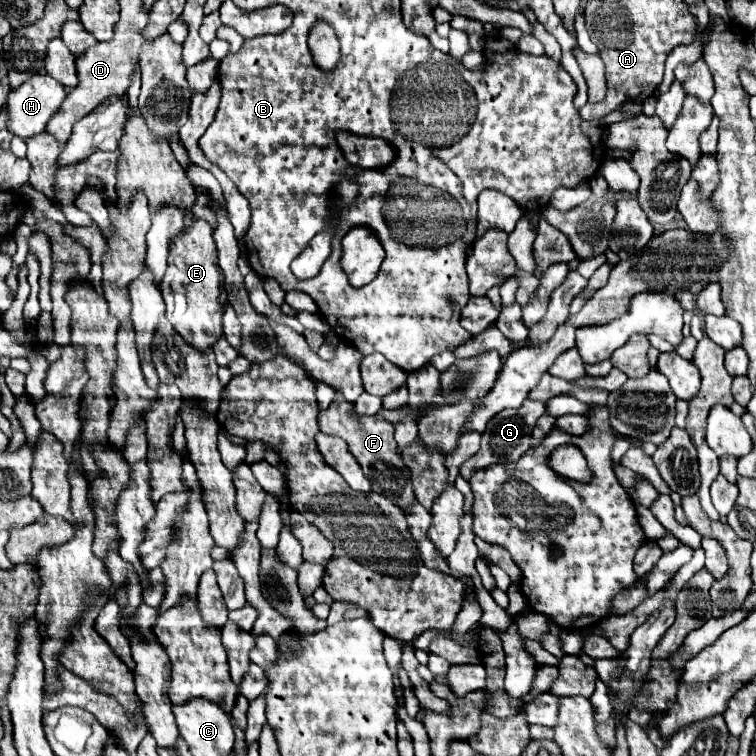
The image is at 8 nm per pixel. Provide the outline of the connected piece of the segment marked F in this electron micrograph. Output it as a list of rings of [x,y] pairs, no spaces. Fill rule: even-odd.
[[[336,396],[332,406],[328,410],[320,412],[318,424],[324,434],[338,436],[348,444],[352,456],[358,460],[366,478],[370,480],[374,492],[388,496],[400,508],[410,508],[416,502],[412,474],[410,474],[408,466],[404,464],[402,454],[398,452],[398,446],[394,442],[394,426],[390,422],[386,422],[384,418],[378,418],[378,416],[370,416],[370,418],[360,416],[358,418],[358,414],[354,414],[354,406],[350,402],[346,402],[342,396]]]

